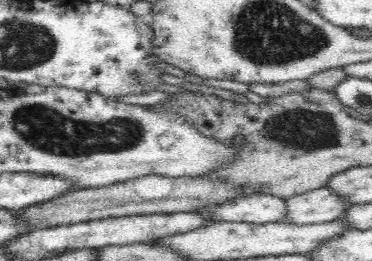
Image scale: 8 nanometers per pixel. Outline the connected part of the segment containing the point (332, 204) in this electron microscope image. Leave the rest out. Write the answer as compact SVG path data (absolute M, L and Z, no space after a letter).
M320 187L288 197L285 204L287 217L283 222L305 225L335 221L343 217L343 213L353 203L345 202L331 188Z

